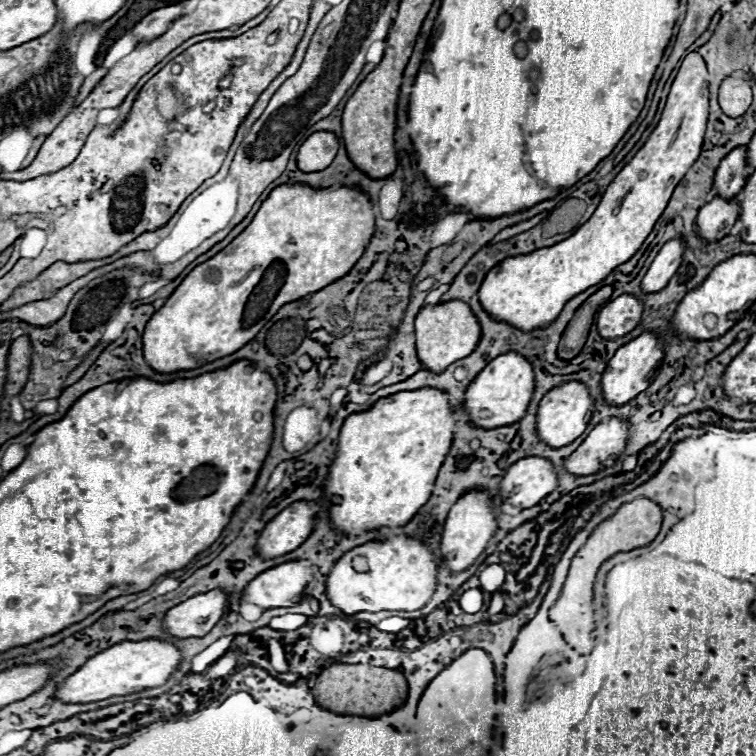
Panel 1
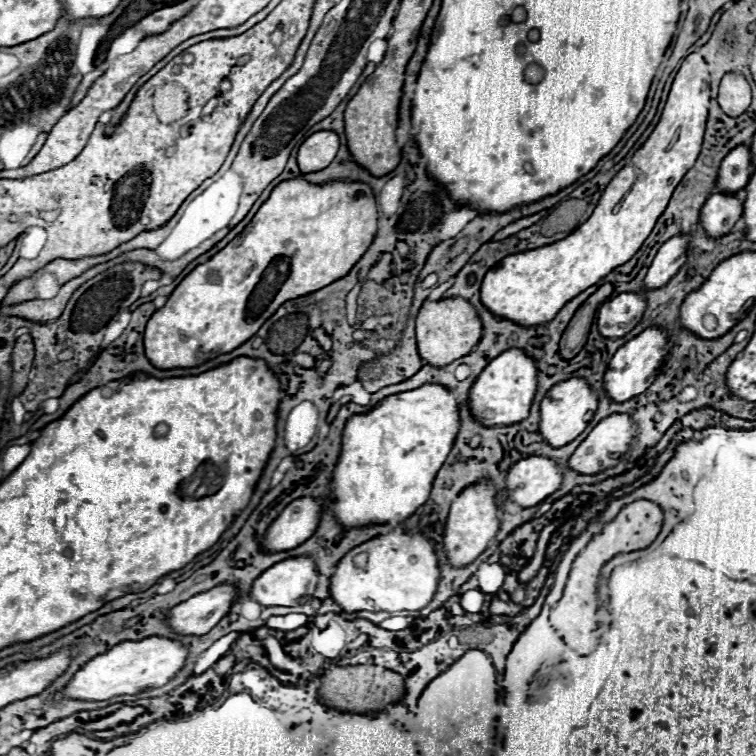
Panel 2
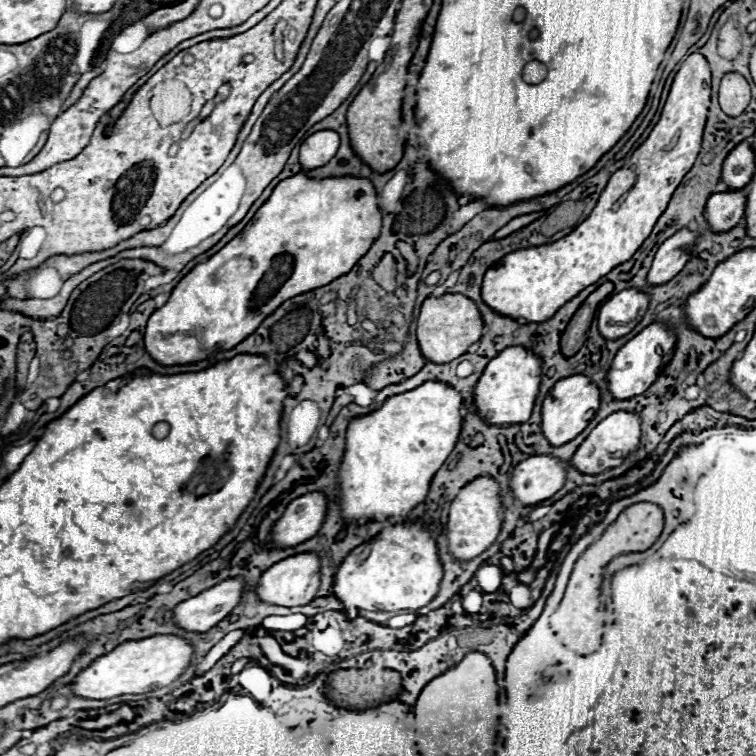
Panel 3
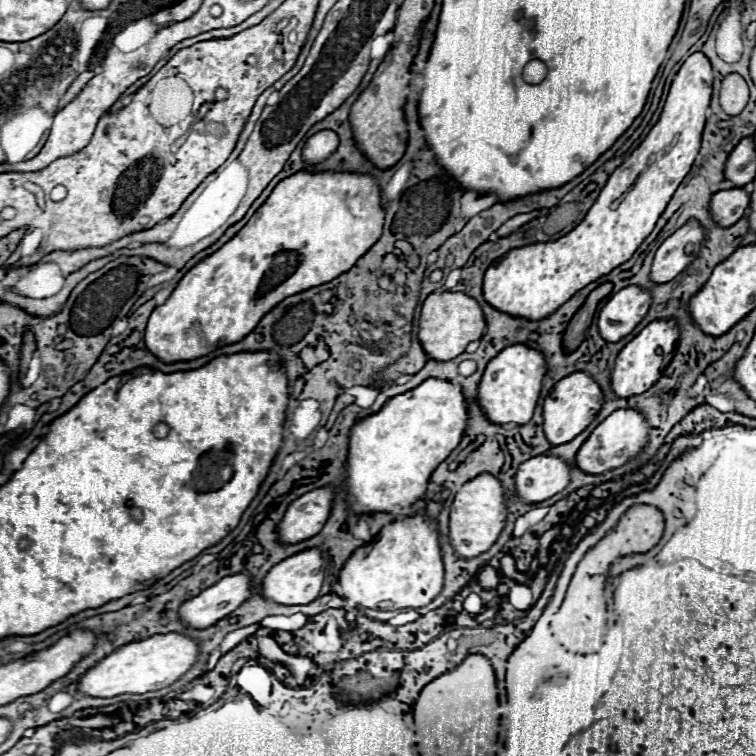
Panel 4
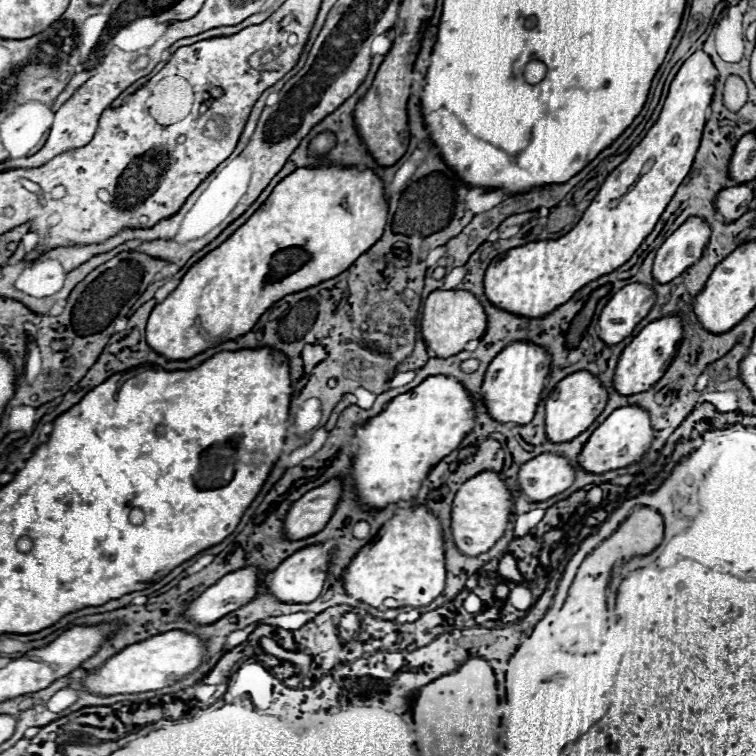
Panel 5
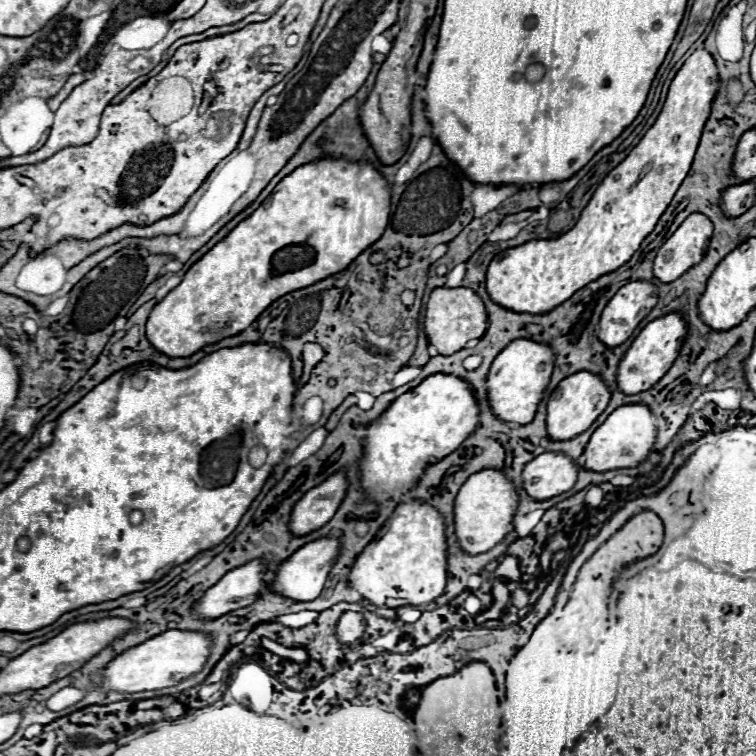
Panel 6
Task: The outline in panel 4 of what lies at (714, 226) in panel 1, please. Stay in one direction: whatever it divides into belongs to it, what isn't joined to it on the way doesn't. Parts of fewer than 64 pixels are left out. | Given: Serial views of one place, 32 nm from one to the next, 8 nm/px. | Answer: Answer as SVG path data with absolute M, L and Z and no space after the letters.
M740 186L740 188L716 192L710 202L714 222L718 222L720 226L732 226L732 222L738 222L750 206L750 190L748 188L750 186Z

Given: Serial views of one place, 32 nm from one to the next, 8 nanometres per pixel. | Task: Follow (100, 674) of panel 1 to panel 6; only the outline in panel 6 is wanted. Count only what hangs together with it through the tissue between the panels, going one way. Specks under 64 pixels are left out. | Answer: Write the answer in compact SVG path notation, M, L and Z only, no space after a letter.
M168 630L116 656L94 684L116 692L144 692L144 690L170 688L176 686L180 680L198 674L204 668L210 652L212 652L210 634L196 632L196 630Z

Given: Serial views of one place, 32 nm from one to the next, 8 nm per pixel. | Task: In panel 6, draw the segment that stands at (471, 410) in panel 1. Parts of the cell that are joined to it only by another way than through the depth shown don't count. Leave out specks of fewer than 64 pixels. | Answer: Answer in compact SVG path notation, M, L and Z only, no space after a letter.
M518 338L510 342L492 362L486 380L488 400L494 414L504 422L530 424L544 396L544 390L550 382L552 370L554 370L554 352L548 344L526 340L526 338Z

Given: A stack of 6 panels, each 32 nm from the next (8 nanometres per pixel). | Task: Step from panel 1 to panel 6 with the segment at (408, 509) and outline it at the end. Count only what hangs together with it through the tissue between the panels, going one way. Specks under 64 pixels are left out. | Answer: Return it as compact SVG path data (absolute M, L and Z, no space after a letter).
M454 374L428 376L422 384L418 384L408 394L402 394L396 402L392 402L392 406L368 428L368 434L364 438L364 456L358 464L358 476L364 484L364 490L368 490L368 498L382 502L414 488L422 476L424 466L452 454L470 434L474 434L478 422L480 406L474 398L474 388L466 380Z

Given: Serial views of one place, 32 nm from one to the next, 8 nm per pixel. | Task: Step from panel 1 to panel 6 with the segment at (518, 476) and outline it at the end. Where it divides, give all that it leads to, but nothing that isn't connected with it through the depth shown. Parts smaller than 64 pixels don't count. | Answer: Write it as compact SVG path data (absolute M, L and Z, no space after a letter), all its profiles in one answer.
M562 452L536 456L522 472L522 484L530 498L546 500L570 490L576 484L578 466Z

